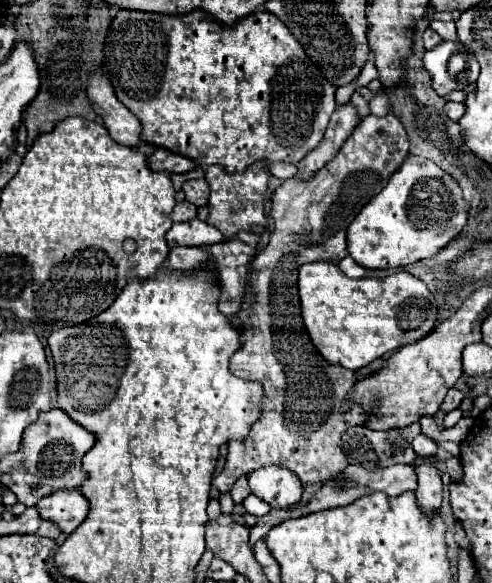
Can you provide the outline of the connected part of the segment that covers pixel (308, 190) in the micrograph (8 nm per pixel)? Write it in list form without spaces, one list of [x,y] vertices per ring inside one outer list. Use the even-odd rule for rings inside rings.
[[[390,110],[386,116],[366,116],[362,118],[362,124],[354,130],[354,136],[346,140],[346,144],[340,148],[340,152],[326,162],[324,168],[314,172],[310,178],[288,178],[284,180],[272,200],[270,216],[274,220],[274,232],[270,234],[268,246],[252,260],[254,272],[252,272],[252,290],[256,294],[256,300],[252,304],[252,320],[250,326],[244,326],[242,342],[244,346],[230,358],[230,372],[238,378],[256,380],[264,386],[264,402],[262,402],[262,416],[250,426],[250,434],[244,440],[232,440],[226,466],[224,470],[212,480],[212,486],[218,488],[218,492],[230,492],[232,484],[238,476],[248,476],[254,468],[266,466],[266,464],[282,464],[296,472],[296,476],[304,484],[324,484],[332,480],[336,474],[340,474],[348,460],[342,454],[340,448],[340,436],[346,432],[346,428],[366,424],[366,408],[362,404],[352,402],[350,390],[360,380],[356,372],[346,370],[338,364],[330,364],[324,360],[324,356],[314,348],[304,322],[300,314],[300,298],[298,298],[298,268],[300,264],[312,262],[316,258],[338,262],[342,260],[346,250],[346,228],[354,220],[354,216],[362,210],[362,206],[368,204],[372,196],[376,196],[390,176],[402,166],[404,158],[408,156],[408,136],[400,122],[400,118]],[[294,234],[304,234],[314,242],[314,248],[302,248],[298,242],[294,242]]]

